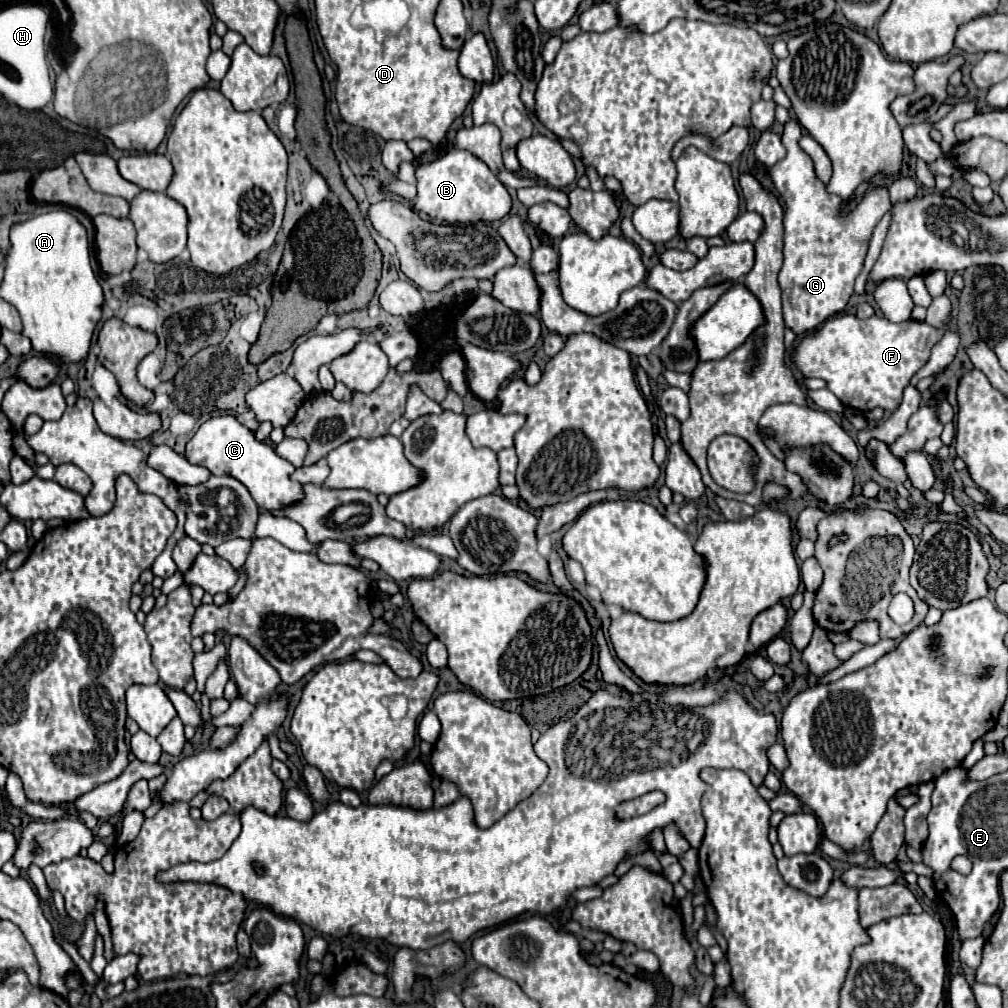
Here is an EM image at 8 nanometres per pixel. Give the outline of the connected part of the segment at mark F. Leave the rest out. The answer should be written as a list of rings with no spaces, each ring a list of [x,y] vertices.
[[[834,315],[828,317],[816,331],[808,333],[800,345],[796,345],[790,353],[794,365],[804,377],[818,377],[826,381],[826,387],[838,397],[838,401],[848,409],[858,411],[872,411],[874,407],[882,407],[886,411],[894,411],[902,403],[902,391],[908,387],[910,377],[922,369],[928,359],[932,347],[948,333],[952,327],[952,317],[936,329],[928,325],[926,321],[914,321],[908,319],[904,323],[892,323],[886,317],[870,317],[870,319],[858,319],[856,315]]]

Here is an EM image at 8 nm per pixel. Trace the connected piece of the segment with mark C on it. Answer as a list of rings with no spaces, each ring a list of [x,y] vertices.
[[[220,415],[204,421],[186,445],[186,459],[206,467],[212,475],[232,475],[248,487],[258,507],[266,511],[284,509],[286,505],[294,505],[294,501],[302,501],[302,485],[290,479],[296,467],[282,459],[270,441],[258,441],[254,431],[242,425],[234,415]]]

